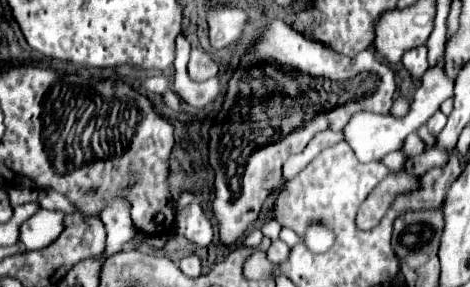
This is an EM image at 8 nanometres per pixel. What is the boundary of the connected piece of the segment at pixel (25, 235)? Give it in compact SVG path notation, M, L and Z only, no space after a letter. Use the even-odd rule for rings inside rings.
M39 209L29 221L21 225L21 243L27 251L43 249L45 245L53 243L63 229L63 213L61 211L47 211Z

